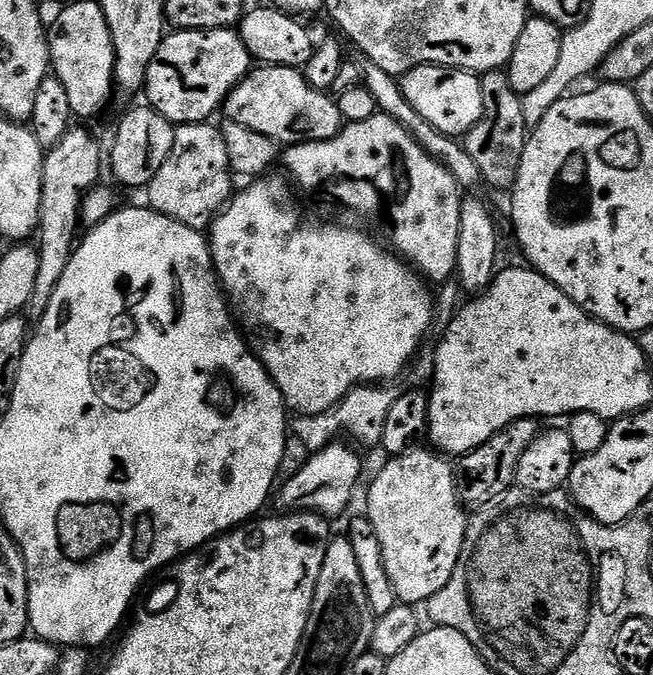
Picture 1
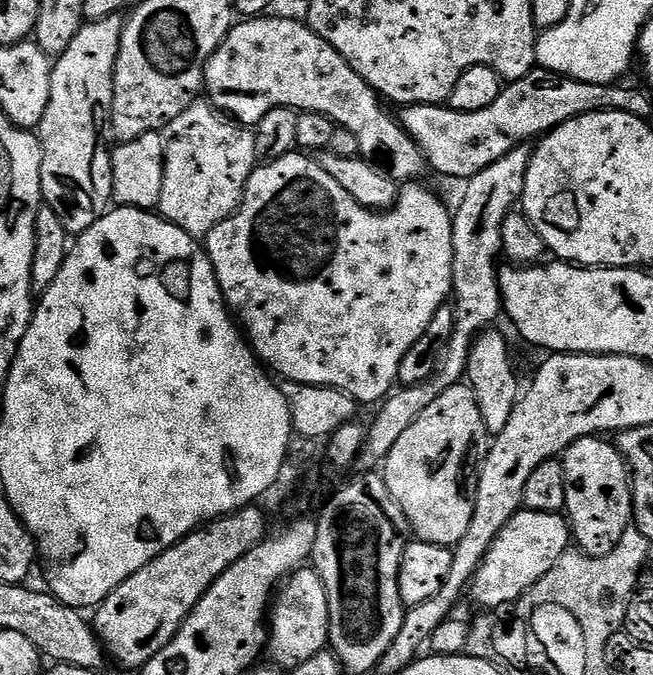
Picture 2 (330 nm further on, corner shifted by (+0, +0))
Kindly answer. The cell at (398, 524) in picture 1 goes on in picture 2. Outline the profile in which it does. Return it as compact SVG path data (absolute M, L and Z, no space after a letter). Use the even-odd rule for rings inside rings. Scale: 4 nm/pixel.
M467 383L450 386L398 438L382 462L382 475L394 502L402 506L415 539L454 546L470 527L476 505L480 463L490 447L478 402Z

